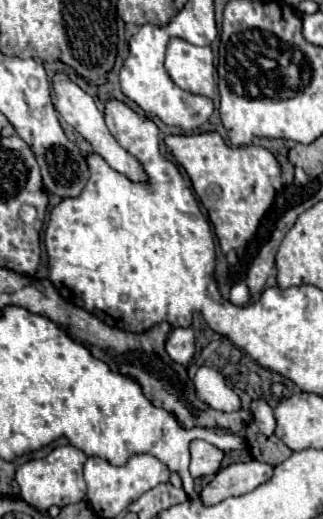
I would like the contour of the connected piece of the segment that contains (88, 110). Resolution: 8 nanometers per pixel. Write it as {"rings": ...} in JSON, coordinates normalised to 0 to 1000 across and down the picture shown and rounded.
{"rings":[[[173,141],[161,148],[161,175],[167,175],[167,191],[173,191],[173,210],[192,222],[192,229],[223,241],[266,272],[279,272],[285,291],[297,291],[303,299],[316,299],[328,306],[328,314],[341,322],[353,322],[359,329],[396,337],[396,345],[421,345],[421,349],[446,349],[446,329],[433,329],[433,314],[421,314],[421,306],[409,306],[409,299],[396,299],[396,291],[384,291],[353,264],[341,260],[328,237],[322,237],[322,222],[310,218],[310,210],[297,206],[285,183],[272,183],[254,168],[241,168],[229,156],[217,156],[217,148],[204,141]]]}

